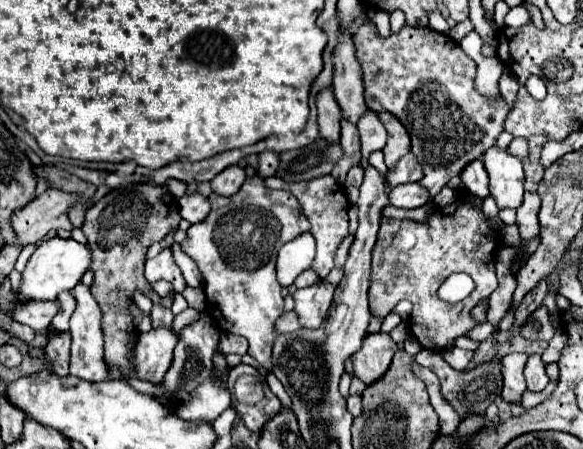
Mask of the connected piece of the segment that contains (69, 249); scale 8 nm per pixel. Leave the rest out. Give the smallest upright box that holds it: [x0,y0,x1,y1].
[17,236,91,302]

